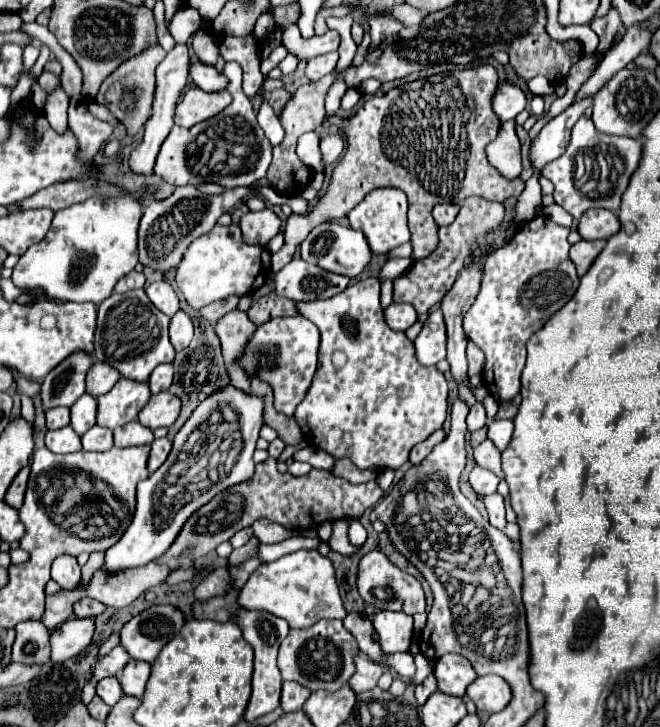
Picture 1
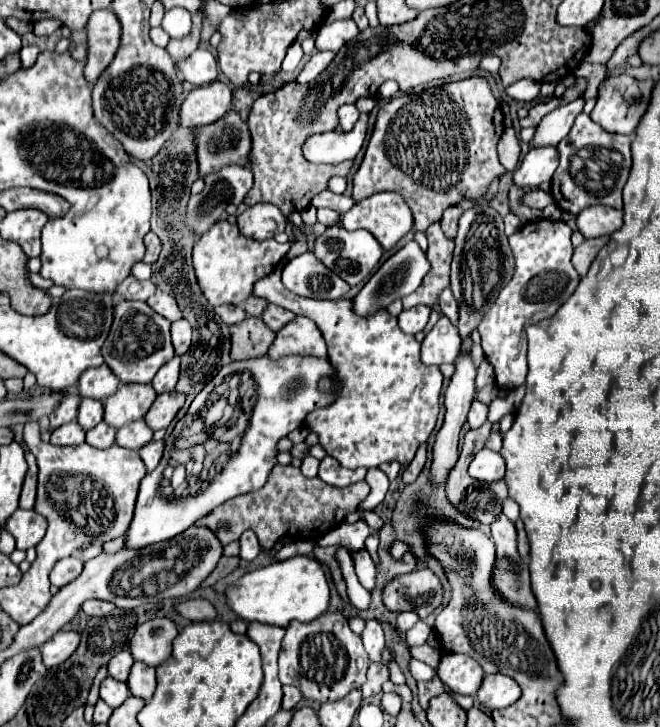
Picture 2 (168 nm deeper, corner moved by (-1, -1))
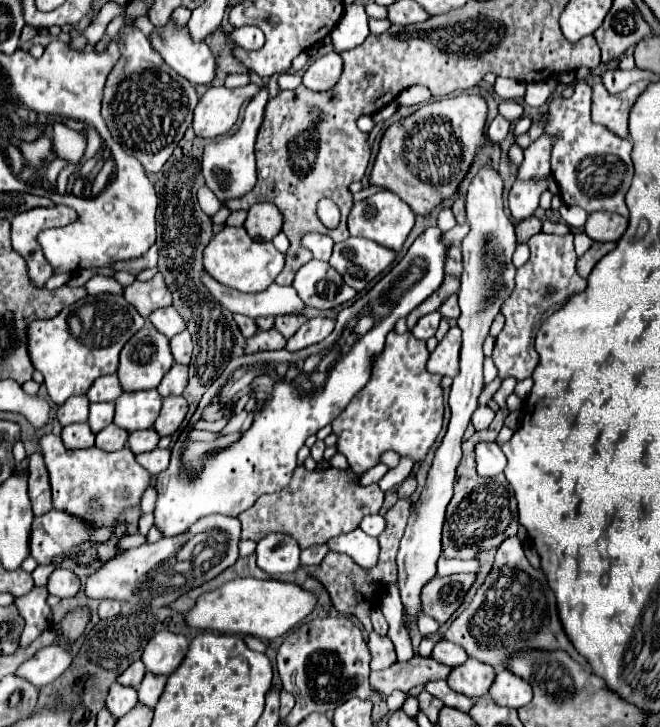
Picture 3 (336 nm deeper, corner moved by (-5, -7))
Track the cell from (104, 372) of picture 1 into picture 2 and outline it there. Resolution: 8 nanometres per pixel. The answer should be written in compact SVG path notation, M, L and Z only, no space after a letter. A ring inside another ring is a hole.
M107 365L87 369L81 375L79 387L77 387L81 397L91 397L91 399L99 399L99 401L105 401L117 389L119 389L119 379L113 375L113 371Z

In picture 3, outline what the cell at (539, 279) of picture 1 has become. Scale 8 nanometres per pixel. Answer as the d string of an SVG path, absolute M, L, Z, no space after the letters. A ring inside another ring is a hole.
M537 233L529 239L529 249L531 257L529 261L517 269L517 279L515 279L515 293L503 303L501 313L505 315L505 327L495 339L495 349L493 349L493 363L499 369L499 377L515 377L517 381L523 381L531 377L539 357L535 349L531 347L533 343L533 329L535 325L547 317L549 313L559 311L569 297L581 293L585 289L585 279L579 277L575 271L577 255L573 249L573 233L565 235L547 235L547 233Z

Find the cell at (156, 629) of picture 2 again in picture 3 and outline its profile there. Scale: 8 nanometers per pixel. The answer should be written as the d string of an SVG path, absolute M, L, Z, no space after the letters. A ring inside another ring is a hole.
M159 631L147 643L141 661L155 675L171 675L185 657L189 641L171 631Z

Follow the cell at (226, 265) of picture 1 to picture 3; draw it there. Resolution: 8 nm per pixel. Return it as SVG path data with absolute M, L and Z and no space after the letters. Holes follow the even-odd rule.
M225 225L203 251L203 267L205 271L221 285L237 289L241 293L257 293L267 289L275 277L281 273L285 265L285 253L279 253L273 243L253 241L245 227L229 227Z

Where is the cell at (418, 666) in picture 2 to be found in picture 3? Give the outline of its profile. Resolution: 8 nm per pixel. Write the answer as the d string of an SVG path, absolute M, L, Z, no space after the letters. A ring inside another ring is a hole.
M429 681L429 683L425 685L425 689L427 689L433 697L441 699L445 705L455 707L455 709L459 709L459 711L469 711L469 709L473 707L473 699L469 699L469 697L453 691L453 689L447 685L447 681Z

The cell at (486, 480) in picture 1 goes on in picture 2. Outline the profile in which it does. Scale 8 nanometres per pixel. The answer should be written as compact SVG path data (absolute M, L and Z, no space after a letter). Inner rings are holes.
M485 447L473 457L469 465L469 475L487 483L499 481L505 475L505 459L501 457L501 453L495 453Z

